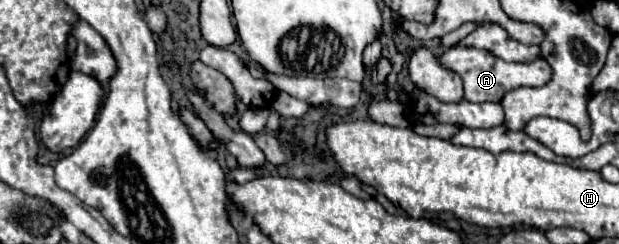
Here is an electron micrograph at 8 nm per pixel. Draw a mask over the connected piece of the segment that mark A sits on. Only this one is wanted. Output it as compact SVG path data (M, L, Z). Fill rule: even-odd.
M453 46L445 50L441 56L437 56L439 64L451 72L457 72L465 86L465 100L469 102L501 102L503 94L509 90L521 88L521 86L545 86L551 80L551 66L547 60L537 58L533 62L521 64L521 62L503 62L501 58L495 58L493 54L487 54L479 48L459 48Z

